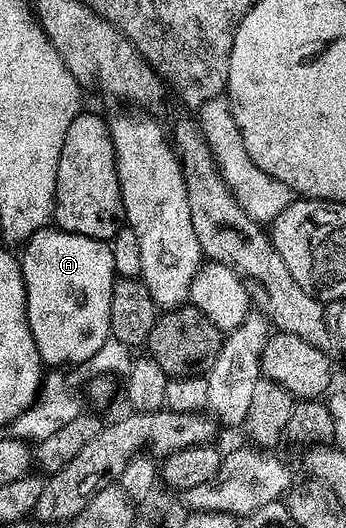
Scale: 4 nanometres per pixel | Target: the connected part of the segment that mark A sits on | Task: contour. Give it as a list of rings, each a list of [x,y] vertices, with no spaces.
[[[46,227],[35,231],[35,235],[31,235],[29,240],[24,242],[23,249],[25,254],[22,252],[19,260],[21,274],[25,280],[27,319],[42,362],[49,367],[84,366],[95,355],[95,351],[99,351],[99,347],[103,347],[103,343],[111,337],[111,291],[115,274],[108,244],[68,233],[66,229]]]

